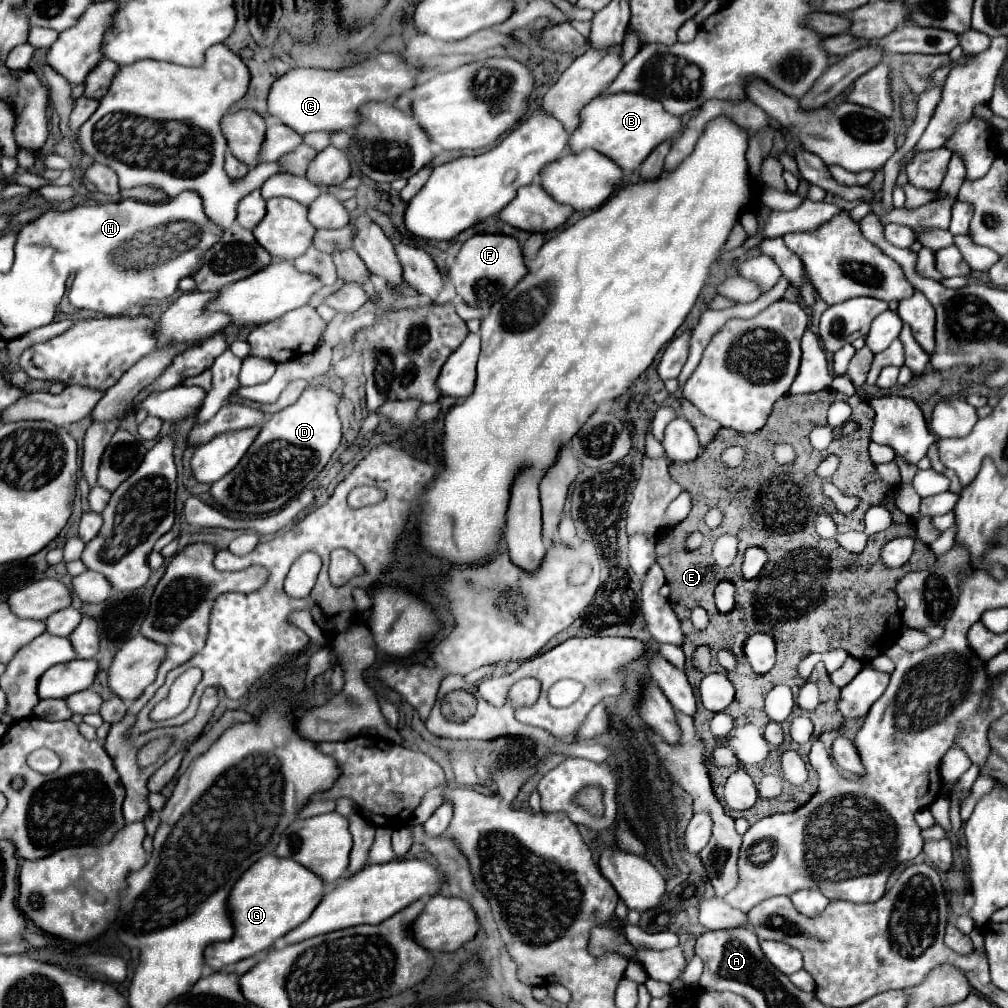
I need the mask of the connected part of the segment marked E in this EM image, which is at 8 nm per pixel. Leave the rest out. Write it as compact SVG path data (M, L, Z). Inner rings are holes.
M831 388L815 392L813 400L809 400L809 396L783 396L781 400L777 400L767 424L759 432L739 434L739 432L721 428L717 438L701 452L701 456L697 456L691 462L673 462L669 466L671 478L691 494L693 510L683 522L679 522L677 526L673 526L661 536L661 544L657 544L657 564L665 570L667 584L671 586L669 602L677 618L681 620L681 630L685 636L683 652L687 656L687 676L689 676L689 684L693 686L693 692L699 694L699 682L701 682L701 672L691 666L691 652L695 652L697 646L707 644L711 650L731 648L735 650L739 660L737 668L731 674L733 686L737 690L737 698L731 702L731 706L725 708L725 712L731 714L731 718L735 720L733 732L725 738L711 736L709 720L713 718L713 714L707 712L705 708L701 708L703 714L693 716L695 730L705 746L705 756L711 756L711 748L715 746L731 748L737 760L743 764L743 770L755 782L759 782L765 774L783 774L779 760L785 748L779 750L777 746L769 744L763 738L763 730L769 724L769 716L765 712L761 716L765 694L777 684L785 684L791 690L799 690L803 686L803 678L799 678L797 666L805 656L813 652L843 648L849 656L859 660L871 660L883 654L889 646L897 642L903 628L899 624L895 584L907 572L927 570L935 564L935 554L931 552L931 548L915 538L913 518L907 514L901 514L895 508L897 488L883 484L871 472L867 440L871 440L869 432L873 426L873 416L875 412L867 400L859 398L857 394L847 398L841 392L835 392ZM837 400L843 400L853 408L851 420L857 422L859 426L847 438L839 438L835 432L835 440L831 442L831 446L819 452L809 444L809 432L815 426L827 426L827 408ZM775 444L791 444L797 452L795 462L789 466L779 466L773 458ZM727 446L741 446L747 452L745 462L735 470L727 468L721 462L721 452ZM827 454L837 454L841 458L837 472L831 476L831 482L845 496L861 498L861 504L851 514L841 514L835 508L835 504L821 494L821 488L803 488L803 478L815 482L817 478L815 470ZM787 470L795 470L795 472L787 472ZM739 492L743 492L745 498L739 496ZM875 504L885 506L893 514L893 524L889 530L873 534L869 538L867 548L861 554L857 554L857 558L853 558L855 570L849 570L847 568L849 558L843 558L847 556L847 550L841 548L837 540L819 538L819 534L813 528L813 516L817 508L823 506L825 510L829 510L829 514L837 522L839 532L849 532L849 530L863 532L865 512L867 508ZM711 508L719 508L723 512L723 522L721 528L717 530L709 530L705 526L705 514ZM747 510L749 510L749 516L747 516ZM751 518L753 518L753 528L739 530L739 522L747 522L747 520L751 522ZM695 530L701 530L705 534L705 544L699 550L689 552L685 550L683 542ZM723 534L733 534L739 538L739 552L733 564L733 578L723 578L725 570L715 568L715 562L711 556L713 542ZM899 536L911 536L915 540L915 550L903 566L889 568L881 562L879 552L885 546L885 542ZM747 546L763 548L769 560L763 568L763 576L747 580L745 584L745 580L739 576L739 570L741 570L739 560L743 552L747 550ZM723 580L733 584L741 582L745 588L741 592L735 592L735 610L727 614L721 614L715 608L715 600L713 600L715 586ZM695 606L703 606L711 614L711 626L703 632L695 630L689 620L691 610ZM755 632L771 634L777 646L777 662L767 674L755 674L743 652L745 640Z

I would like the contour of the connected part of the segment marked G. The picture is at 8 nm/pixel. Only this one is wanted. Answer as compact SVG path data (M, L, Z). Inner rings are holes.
M273 854L263 856L241 876L241 880L231 890L229 910L233 914L235 936L229 942L207 946L205 964L213 970L221 970L271 948L277 938L285 936L289 930L297 928L311 916L315 906L321 902L325 890L327 884L299 862Z

